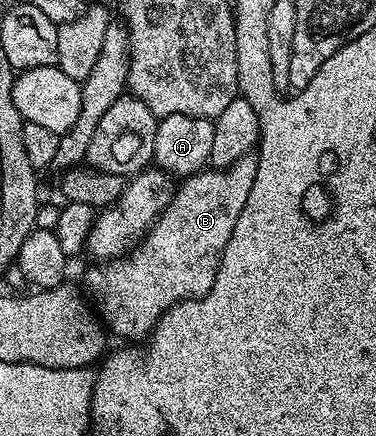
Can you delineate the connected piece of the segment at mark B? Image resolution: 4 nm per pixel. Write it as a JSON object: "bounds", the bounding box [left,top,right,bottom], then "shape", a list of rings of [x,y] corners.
{"bounds":[82,152,258,338],"shape":[[[250,152],[234,161],[228,169],[207,167],[198,173],[192,173],[180,184],[183,185],[180,189],[178,186],[172,192],[171,201],[163,214],[127,256],[92,264],[92,269],[83,277],[82,288],[99,321],[111,333],[113,331],[119,337],[146,338],[156,323],[178,301],[198,299],[210,291],[219,270],[219,259],[233,235],[233,227],[237,227],[241,207],[245,207],[245,199],[249,199],[249,191],[253,191],[253,179],[257,179],[258,166],[258,156]]]}

